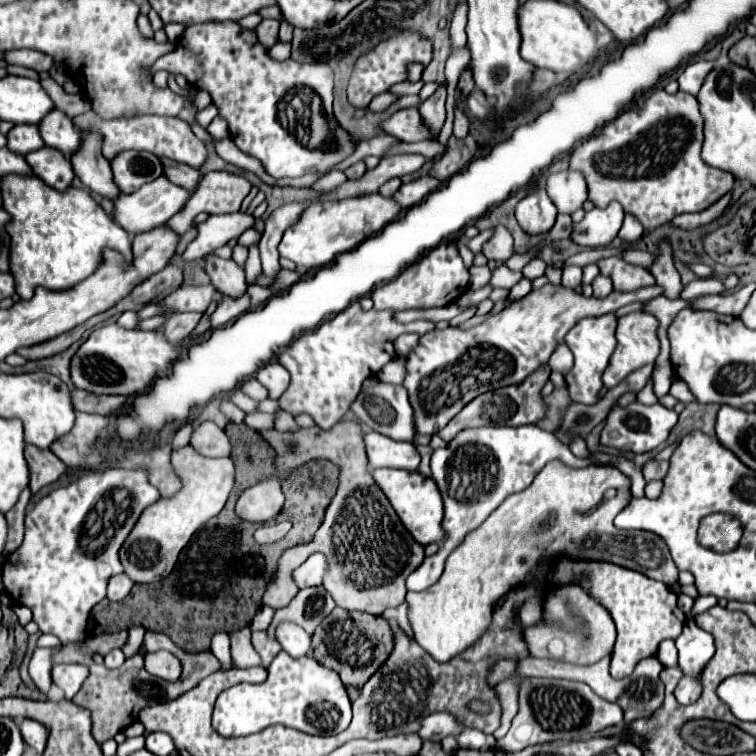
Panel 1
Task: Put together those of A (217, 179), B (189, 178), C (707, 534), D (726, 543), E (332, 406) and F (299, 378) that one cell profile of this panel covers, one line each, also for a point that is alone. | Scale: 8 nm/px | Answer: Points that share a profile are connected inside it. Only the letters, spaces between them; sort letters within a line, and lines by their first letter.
A
B
C D
E F

